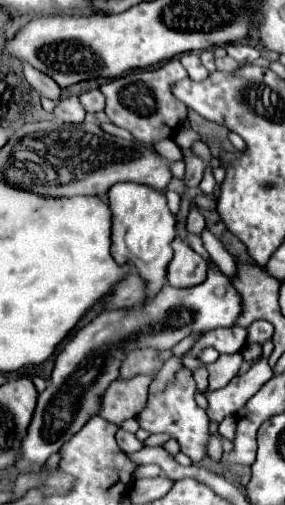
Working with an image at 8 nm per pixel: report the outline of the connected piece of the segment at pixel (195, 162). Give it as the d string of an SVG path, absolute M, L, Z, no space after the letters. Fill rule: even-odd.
M181 149L183 160L185 162L185 175L182 182L186 187L197 187L201 182L205 169L209 166L212 168L220 167L221 163L218 158L205 161L196 156L192 149Z

